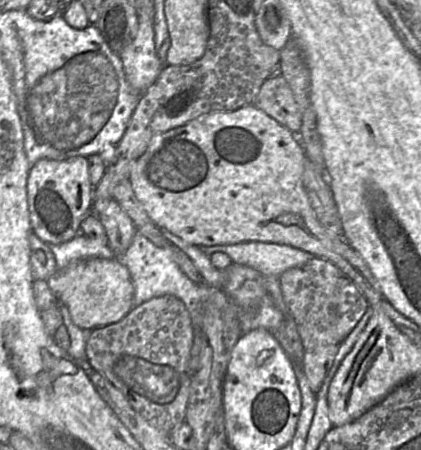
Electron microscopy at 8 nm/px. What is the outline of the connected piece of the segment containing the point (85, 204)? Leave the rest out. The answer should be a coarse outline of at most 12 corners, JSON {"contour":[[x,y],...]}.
{"contour":[[88,158],[40,159],[27,178],[32,231],[80,234],[94,187]]}

